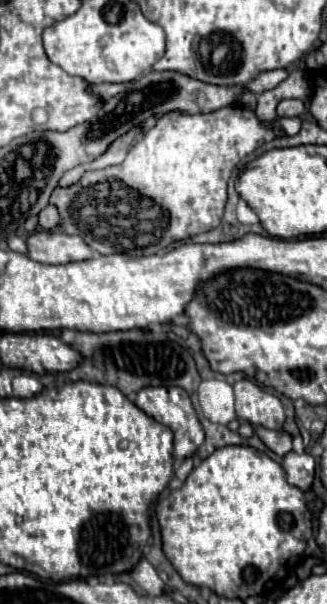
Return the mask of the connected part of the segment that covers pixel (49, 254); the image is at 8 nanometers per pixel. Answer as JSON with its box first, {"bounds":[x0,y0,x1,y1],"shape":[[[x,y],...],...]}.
{"bounds":[28,231,96,265],"shape":[[[36,231],[28,239],[28,257],[38,263],[60,265],[72,261],[86,261],[96,253],[80,235],[66,235],[62,231]]]}

